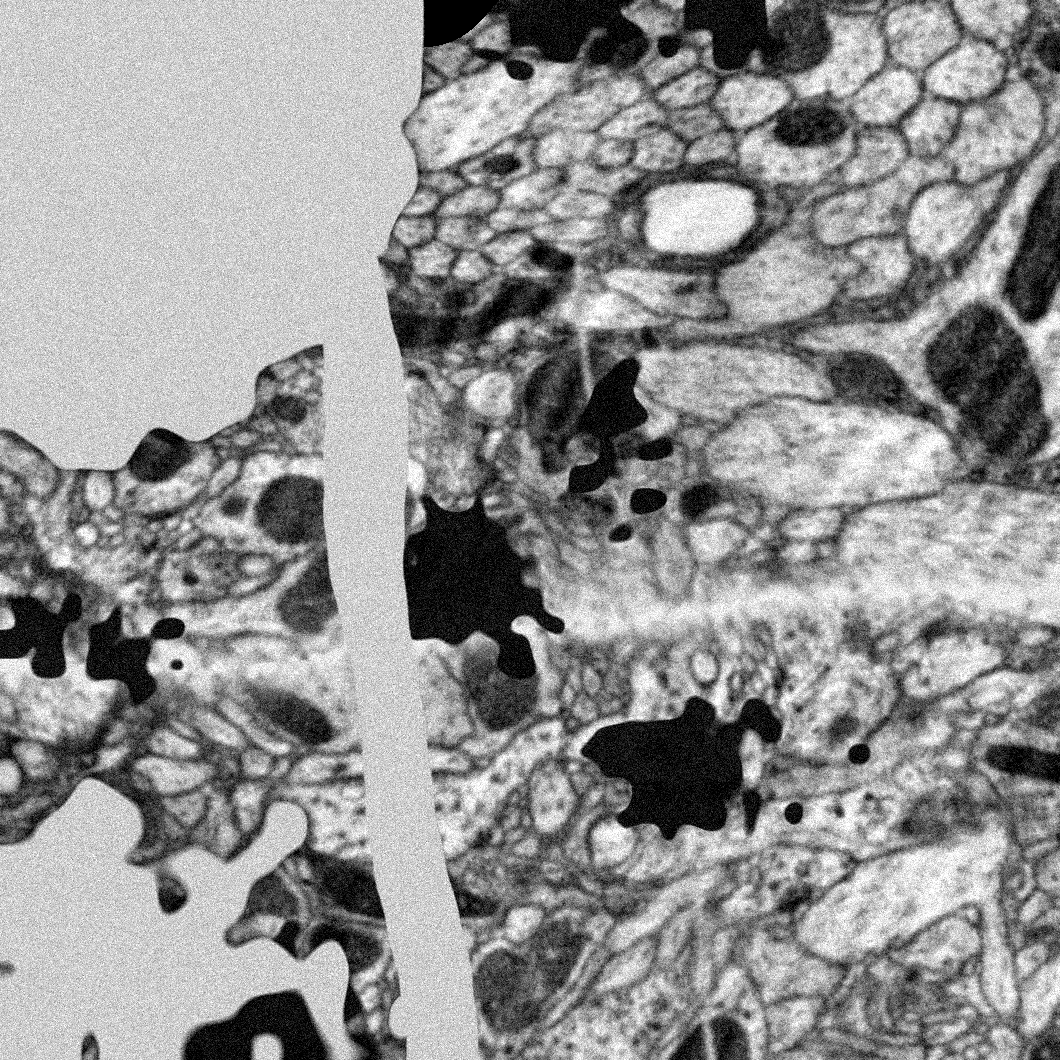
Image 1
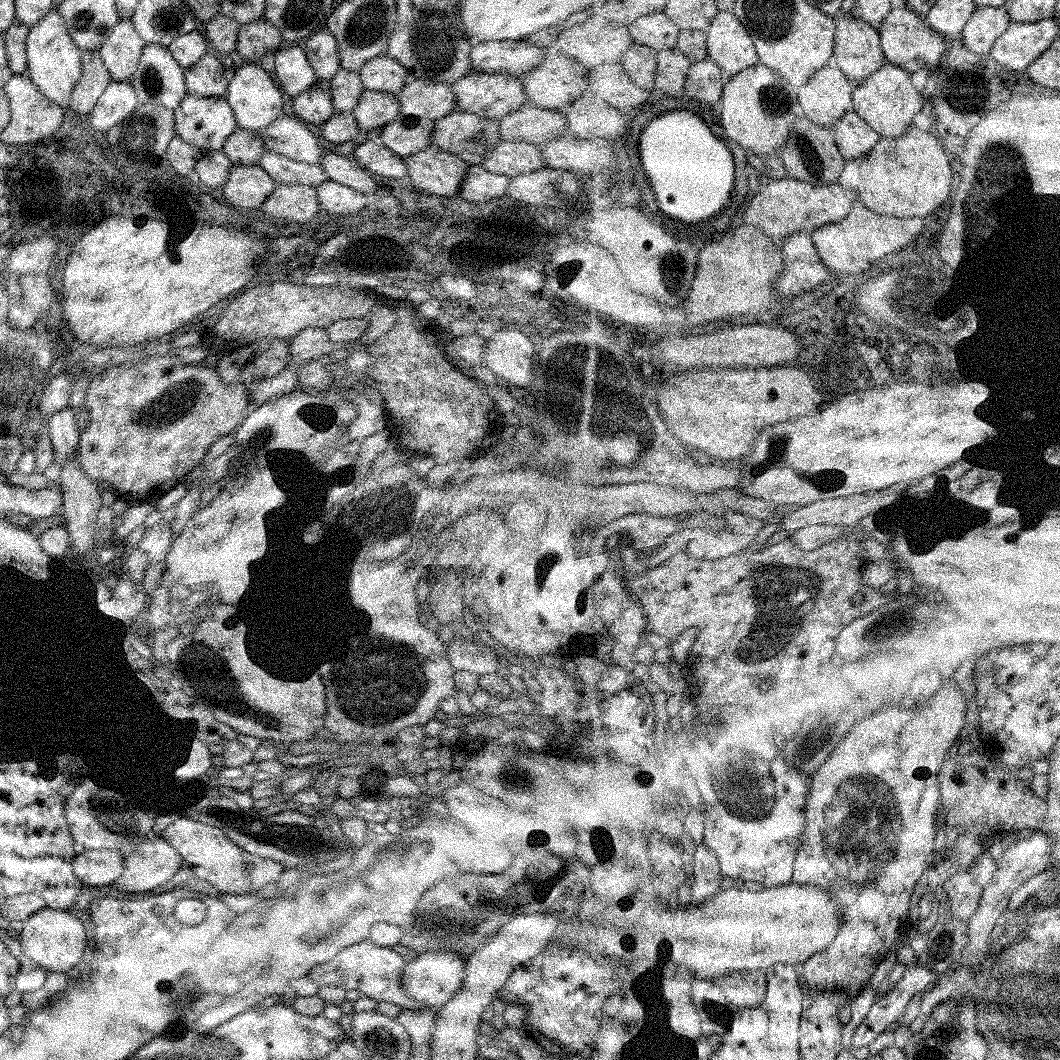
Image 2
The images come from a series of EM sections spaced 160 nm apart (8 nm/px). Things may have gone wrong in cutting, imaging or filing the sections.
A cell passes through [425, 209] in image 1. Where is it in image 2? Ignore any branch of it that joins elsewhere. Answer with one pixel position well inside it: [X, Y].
[422, 98]

